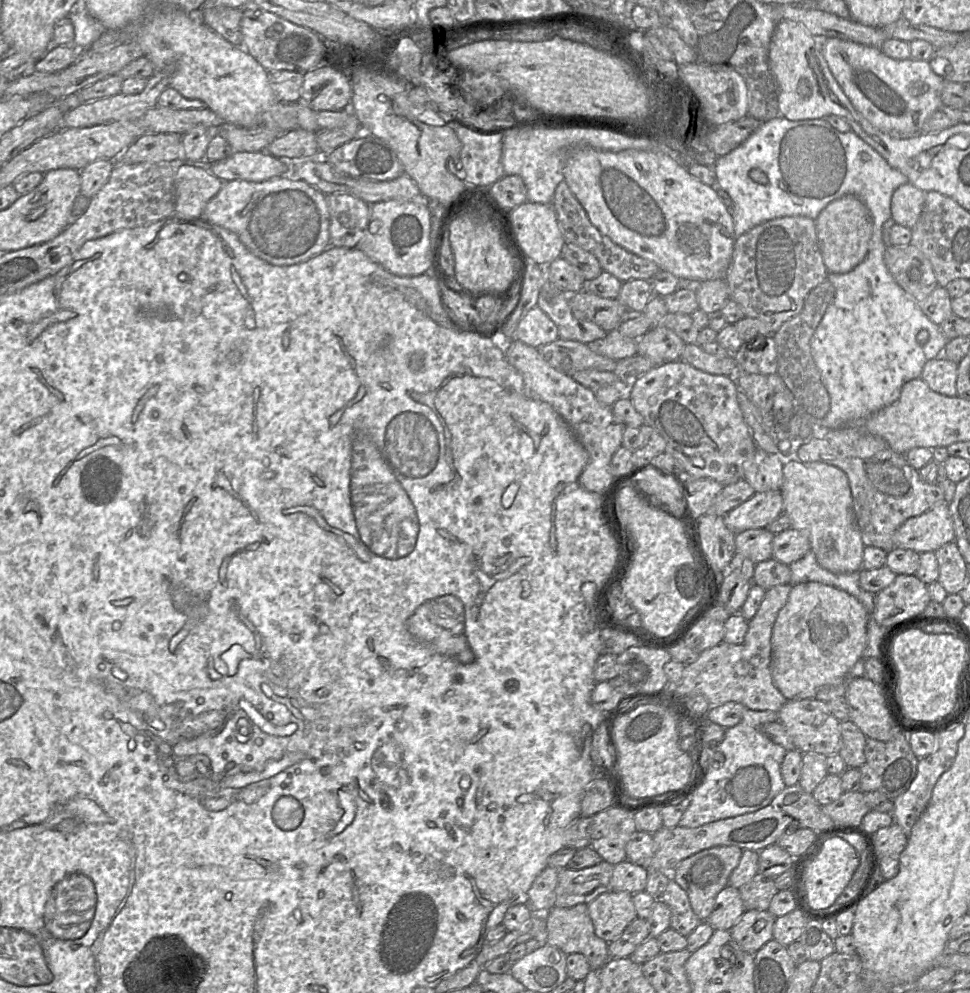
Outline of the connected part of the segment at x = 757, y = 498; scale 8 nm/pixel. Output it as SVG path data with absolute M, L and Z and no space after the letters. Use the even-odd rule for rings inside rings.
M781 490L756 492L724 516L725 525L734 533L748 529L766 528L783 513Z

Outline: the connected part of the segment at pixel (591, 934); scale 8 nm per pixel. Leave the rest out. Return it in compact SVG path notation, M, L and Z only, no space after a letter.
M580 903L570 908L556 906L551 908L546 913L546 943L559 948L566 955L583 954L591 970L601 970L610 959L608 942L596 935L587 905Z

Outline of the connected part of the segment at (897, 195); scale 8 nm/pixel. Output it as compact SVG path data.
M909 182L899 186L891 198L891 217L895 223L913 228L922 213L926 193Z

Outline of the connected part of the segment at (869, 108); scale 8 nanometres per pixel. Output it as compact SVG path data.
M833 37L822 41L822 55L854 108L873 126L891 136L909 137L920 133L926 120L943 105L941 91L945 80L932 70L928 60L893 59L883 54L879 47Z

